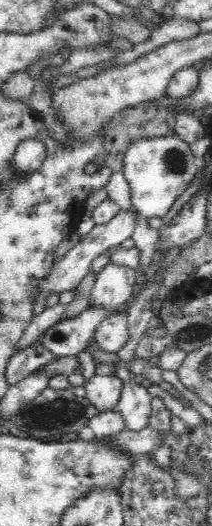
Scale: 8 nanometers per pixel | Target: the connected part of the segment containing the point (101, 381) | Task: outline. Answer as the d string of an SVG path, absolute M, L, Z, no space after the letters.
M97 375L85 380L86 399L97 409L97 413L117 408L124 390L123 380L111 375Z

